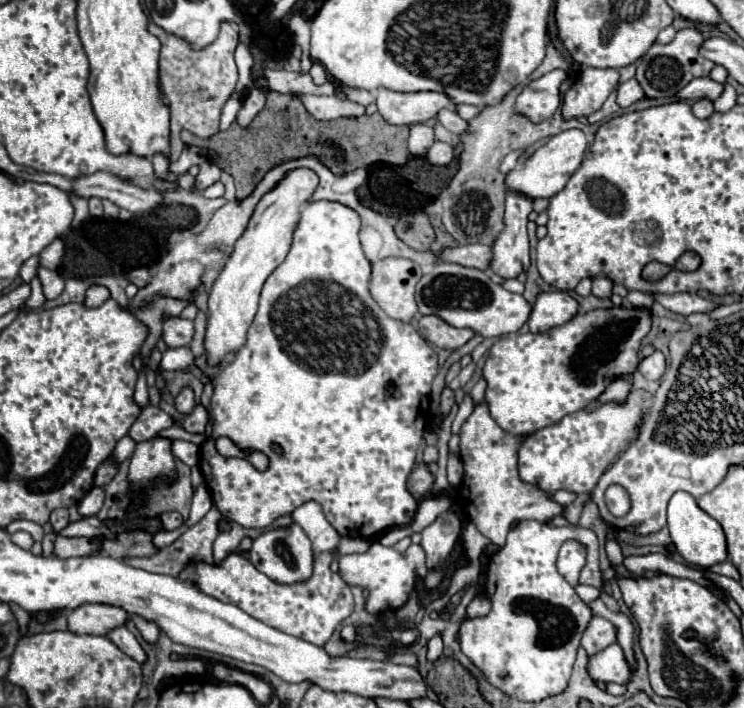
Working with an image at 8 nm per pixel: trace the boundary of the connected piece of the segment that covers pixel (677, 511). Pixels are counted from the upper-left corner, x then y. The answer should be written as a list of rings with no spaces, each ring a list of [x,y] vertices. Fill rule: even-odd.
[[[676,491],[668,503],[668,529],[670,529],[670,537],[672,537],[676,551],[682,555],[682,559],[688,565],[708,569],[714,563],[720,563],[728,557],[726,537],[724,537],[720,523],[712,519],[706,511],[702,511],[696,499],[686,491]]]

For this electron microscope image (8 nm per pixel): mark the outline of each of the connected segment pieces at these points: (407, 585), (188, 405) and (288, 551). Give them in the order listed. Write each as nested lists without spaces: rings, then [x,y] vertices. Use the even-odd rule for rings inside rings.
[[[372,541],[370,549],[366,553],[354,553],[354,555],[342,555],[338,559],[340,565],[340,577],[346,585],[358,585],[368,589],[368,601],[366,611],[368,613],[386,613],[396,611],[402,607],[408,599],[408,595],[414,589],[414,583],[418,577],[426,577],[428,569],[424,565],[424,551],[420,545],[412,545],[406,551],[406,557],[402,557],[394,547],[384,547],[378,541]]]
[[[186,387],[178,397],[176,397],[176,409],[184,415],[188,415],[196,405],[196,399],[194,399],[194,393],[190,387]]]
[[[296,523],[262,533],[260,537],[256,537],[256,541],[252,543],[252,549],[248,551],[248,559],[252,561],[252,565],[276,583],[306,581],[312,575],[312,557],[314,553],[312,553],[310,539]]]

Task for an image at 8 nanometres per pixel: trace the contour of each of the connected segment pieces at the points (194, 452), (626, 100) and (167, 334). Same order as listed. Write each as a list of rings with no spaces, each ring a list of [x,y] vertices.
[[[172,441],[172,455],[186,465],[194,467],[200,461],[200,447],[190,441]]]
[[[628,79],[618,85],[618,105],[620,107],[630,107],[632,103],[640,101],[644,97],[644,91],[636,79]]]
[[[172,317],[168,321],[164,321],[164,331],[162,331],[162,339],[170,349],[176,347],[188,347],[194,335],[194,323],[188,319],[178,319]]]

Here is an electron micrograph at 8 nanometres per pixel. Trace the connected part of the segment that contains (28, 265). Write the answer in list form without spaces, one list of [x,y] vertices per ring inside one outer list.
[[[32,256],[20,269],[20,277],[24,283],[28,283],[34,275],[36,275],[36,269],[38,269],[38,256]]]

